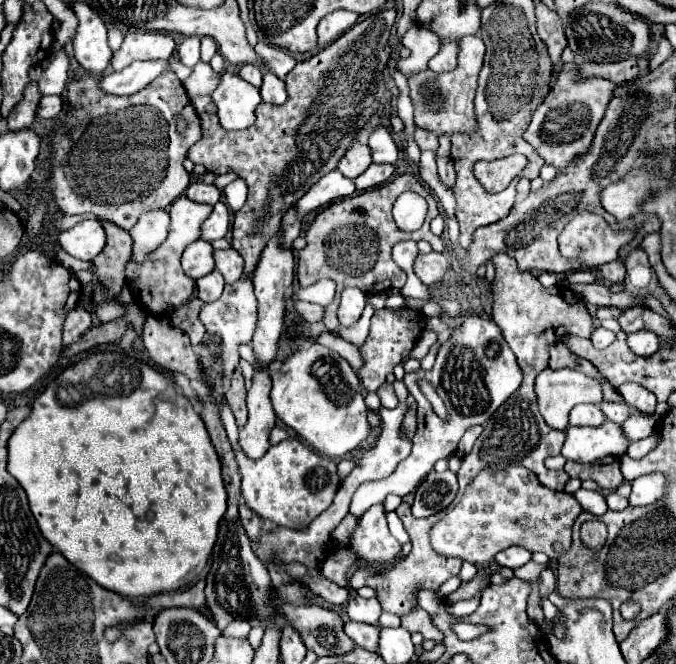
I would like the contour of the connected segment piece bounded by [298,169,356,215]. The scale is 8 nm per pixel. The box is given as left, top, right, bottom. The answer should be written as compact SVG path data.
M330 171L328 175L324 175L300 201L298 201L298 209L300 213L310 213L310 211L316 211L320 209L322 205L330 205L338 199L344 199L344 197L350 197L354 195L356 187L354 187L354 181L344 177L340 171Z

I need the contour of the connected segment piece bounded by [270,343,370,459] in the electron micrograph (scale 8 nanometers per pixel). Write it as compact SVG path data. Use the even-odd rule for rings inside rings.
M312 343L308 347L302 347L300 351L296 351L294 355L290 355L284 361L280 371L276 371L272 375L270 399L272 399L272 407L278 415L278 419L282 419L288 427L292 427L300 437L304 437L316 451L320 451L326 457L334 459L334 457L342 457L342 455L350 453L370 433L370 425L368 425L368 419L366 419L368 409L364 405L364 397L360 393L360 381L358 381L354 369L340 355L322 347L320 343ZM328 355L334 355L334 359L338 359L342 377L348 383L348 387L354 391L352 399L346 405L336 405L334 401L330 401L328 395L324 393L320 381L312 375L312 365L318 359L328 357Z

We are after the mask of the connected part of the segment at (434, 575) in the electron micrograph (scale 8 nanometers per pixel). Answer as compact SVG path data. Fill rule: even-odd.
M406 501L400 503L400 507L396 509L398 517L404 523L406 533L410 535L412 541L412 551L398 561L394 567L390 567L390 571L380 573L380 577L376 575L376 571L370 571L368 567L360 567L358 571L354 571L354 575L350 577L350 587L352 589L360 589L360 585L368 585L372 589L376 589L376 599L380 601L382 609L388 613L394 613L398 617L410 613L412 609L418 609L418 591L420 589L430 589L430 591L438 591L440 585L444 581L448 581L452 575L460 573L462 561L458 557L440 557L440 553L436 553L430 545L430 531L424 531L424 519L416 519L410 513L410 505ZM380 581L380 583L378 583Z

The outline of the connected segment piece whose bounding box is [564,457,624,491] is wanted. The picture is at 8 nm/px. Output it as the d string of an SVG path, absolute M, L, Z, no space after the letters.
M604 457L604 461L596 461L592 465L580 465L574 461L566 461L564 471L570 477L578 479L592 479L600 485L602 491L612 491L622 485L624 477L620 473L620 459L618 457Z

